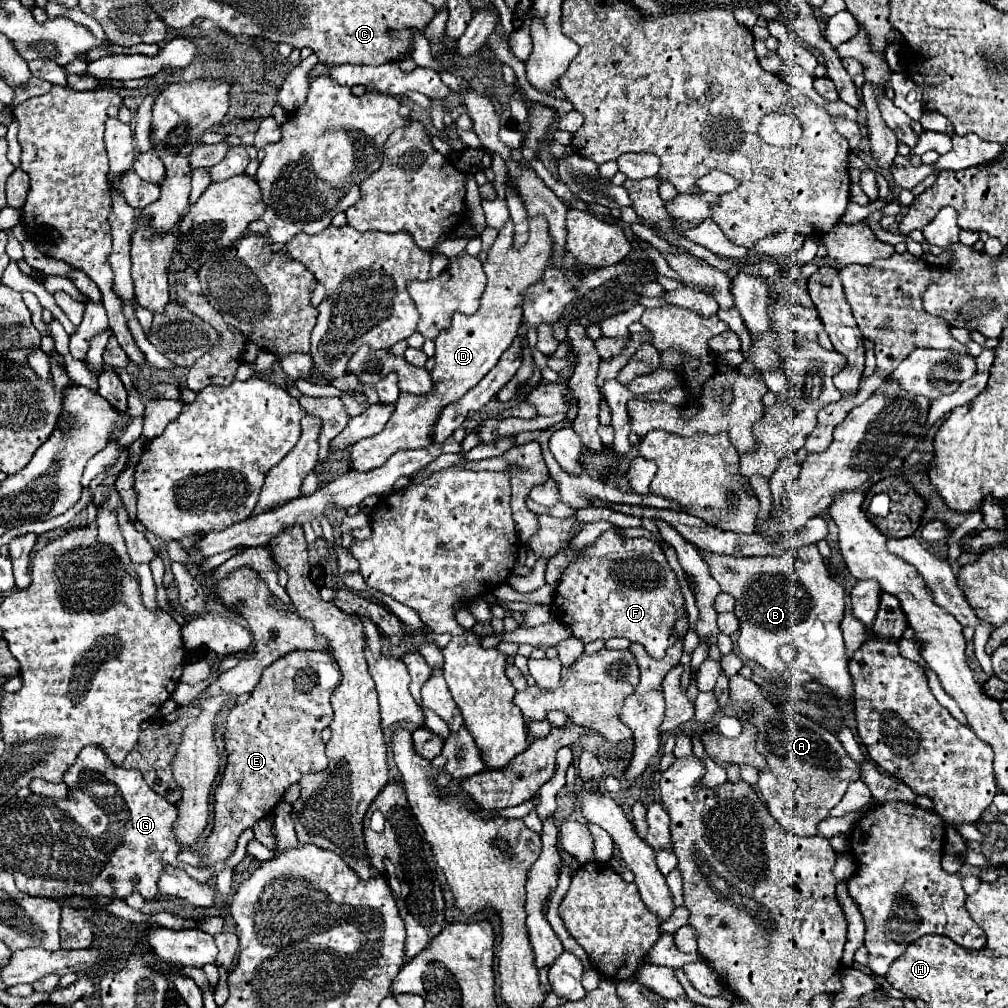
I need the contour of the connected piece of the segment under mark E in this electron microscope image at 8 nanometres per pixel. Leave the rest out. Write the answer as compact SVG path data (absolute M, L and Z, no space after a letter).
M293 651L271 663L251 697L231 709L225 731L227 765L213 799L215 827L203 847L207 863L231 857L243 829L267 817L301 775L327 769L321 731L333 719L329 699L339 687L339 679L339 665L329 653Z

